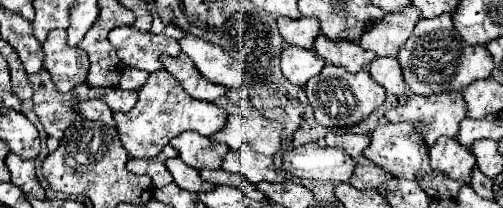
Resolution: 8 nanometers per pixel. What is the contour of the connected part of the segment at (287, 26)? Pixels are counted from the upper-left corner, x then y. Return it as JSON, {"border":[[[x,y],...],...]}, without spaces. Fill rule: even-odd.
{"border":[[[280,17],[278,31],[288,45],[296,45],[302,49],[312,49],[314,39],[320,33],[316,19],[306,19],[306,17],[300,17],[300,19]]]}

